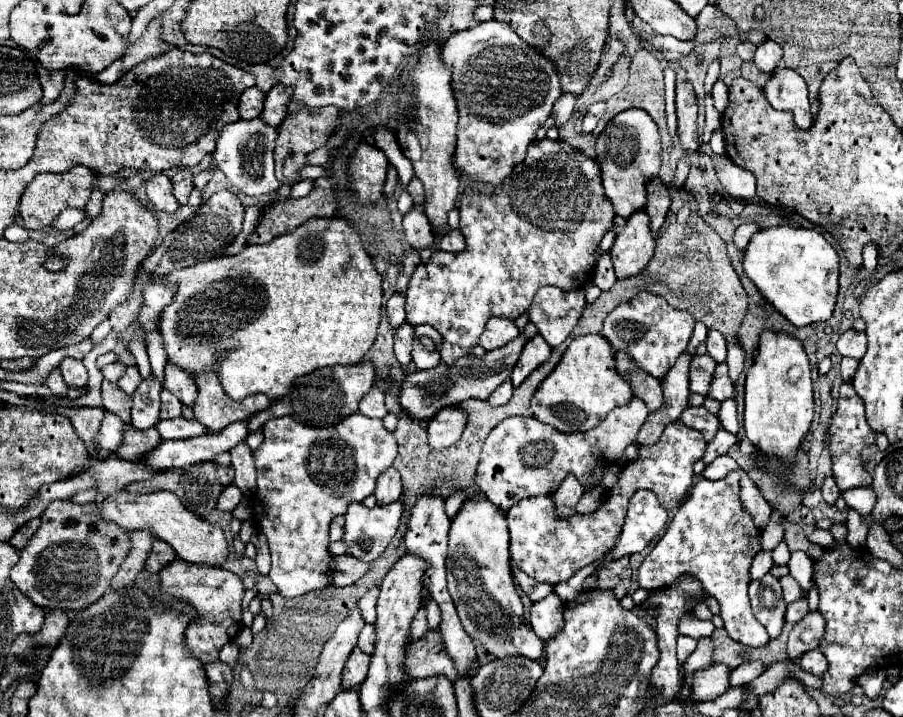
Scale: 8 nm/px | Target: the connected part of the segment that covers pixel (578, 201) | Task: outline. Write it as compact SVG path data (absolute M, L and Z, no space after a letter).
M533 141L527 149L523 163L497 187L491 195L479 189L467 189L461 195L461 233L467 239L467 249L461 253L447 253L437 249L427 265L419 265L413 273L413 285L407 289L405 311L407 323L427 323L435 327L441 337L441 359L443 363L455 363L469 349L479 345L485 323L491 315L517 319L531 305L537 289L555 285L565 291L577 289L587 283L593 275L593 251L601 243L603 235L613 227L615 211L603 191L601 171L597 161L585 153L573 149L565 141Z

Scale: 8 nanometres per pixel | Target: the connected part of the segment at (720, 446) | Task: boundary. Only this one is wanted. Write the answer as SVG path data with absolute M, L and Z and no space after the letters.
M719 429L719 431L717 431L717 437L713 439L713 443L707 445L707 451L705 451L705 455L703 455L705 465L709 465L713 459L725 455L733 445L735 445L735 435L733 435L733 433L727 433L725 429Z

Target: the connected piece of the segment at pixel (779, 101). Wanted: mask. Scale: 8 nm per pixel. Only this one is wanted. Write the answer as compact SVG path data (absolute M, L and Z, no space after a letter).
M777 67L775 73L769 75L763 93L773 109L793 111L799 127L807 129L813 123L813 115L809 111L807 83L795 69Z

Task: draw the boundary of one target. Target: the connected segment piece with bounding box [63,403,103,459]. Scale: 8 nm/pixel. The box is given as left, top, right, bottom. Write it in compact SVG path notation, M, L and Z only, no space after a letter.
M65 403L65 409L63 409L63 415L71 419L79 439L83 439L85 447L87 447L87 453L91 459L97 459L99 457L99 451L101 447L97 445L95 437L99 433L99 427L101 427L101 419L103 419L103 407L81 407L81 409L73 409Z

